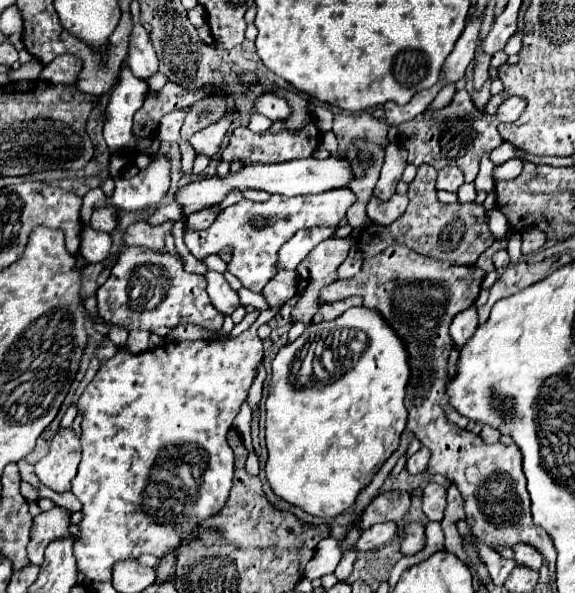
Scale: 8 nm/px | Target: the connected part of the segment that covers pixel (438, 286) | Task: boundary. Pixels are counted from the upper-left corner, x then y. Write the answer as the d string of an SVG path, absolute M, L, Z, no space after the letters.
M390 245L388 249L378 253L376 257L364 259L362 269L356 277L336 279L330 287L324 287L320 291L320 305L334 303L338 299L346 299L348 295L362 295L362 299L364 299L362 307L376 309L384 317L384 321L388 321L388 325L394 329L394 333L400 339L404 339L404 347L406 347L408 359L410 359L410 379L408 379L406 397L404 397L404 405L408 409L408 425L406 427L416 435L416 439L424 447L430 449L428 473L430 475L440 473L460 489L460 493L464 497L466 523L470 525L476 539L484 541L488 547L494 547L494 545L512 547L516 543L534 545L536 549L540 549L546 563L550 565L550 573L554 575L556 573L556 569L554 569L556 551L554 551L554 545L552 545L552 539L548 537L548 533L544 533L544 529L540 529L538 525L532 523L530 497L526 491L526 477L522 473L520 449L514 443L510 443L510 445L484 443L478 435L452 425L446 419L446 415L438 403L438 401L442 401L442 397L446 393L448 353L454 347L452 339L448 335L448 327L450 327L454 315L458 315L460 311L466 311L470 305L474 305L474 301L480 293L482 279L484 279L484 271L478 269L476 265L456 265L450 261L438 261L438 259L430 259L430 257L412 253L404 245Z

